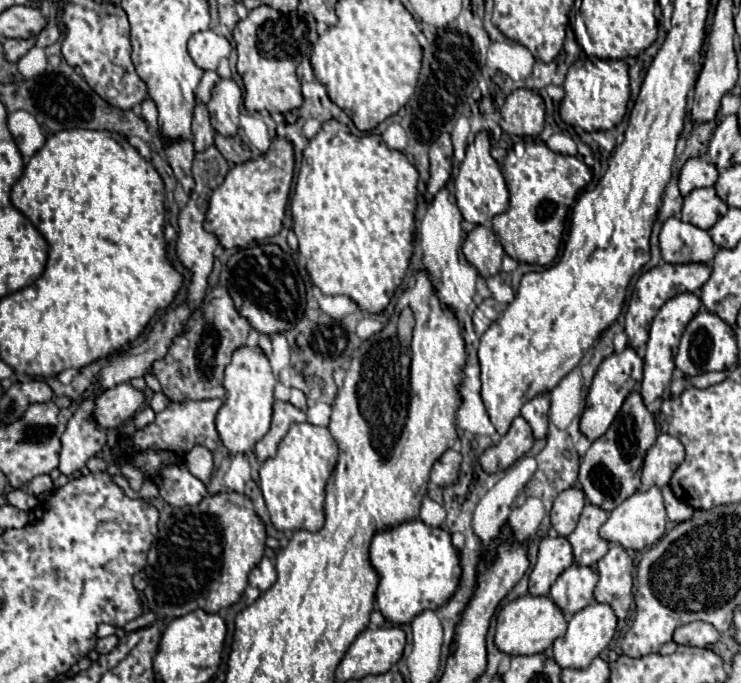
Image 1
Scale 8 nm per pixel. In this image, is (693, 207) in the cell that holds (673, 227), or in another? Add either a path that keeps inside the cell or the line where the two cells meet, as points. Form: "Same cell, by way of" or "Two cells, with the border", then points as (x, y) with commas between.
Two cells, with the border (679, 215), (679, 217), (684, 222), (688, 222), (688, 224), (693, 224), (698, 228), (702, 228), (702, 230), (709, 231)

